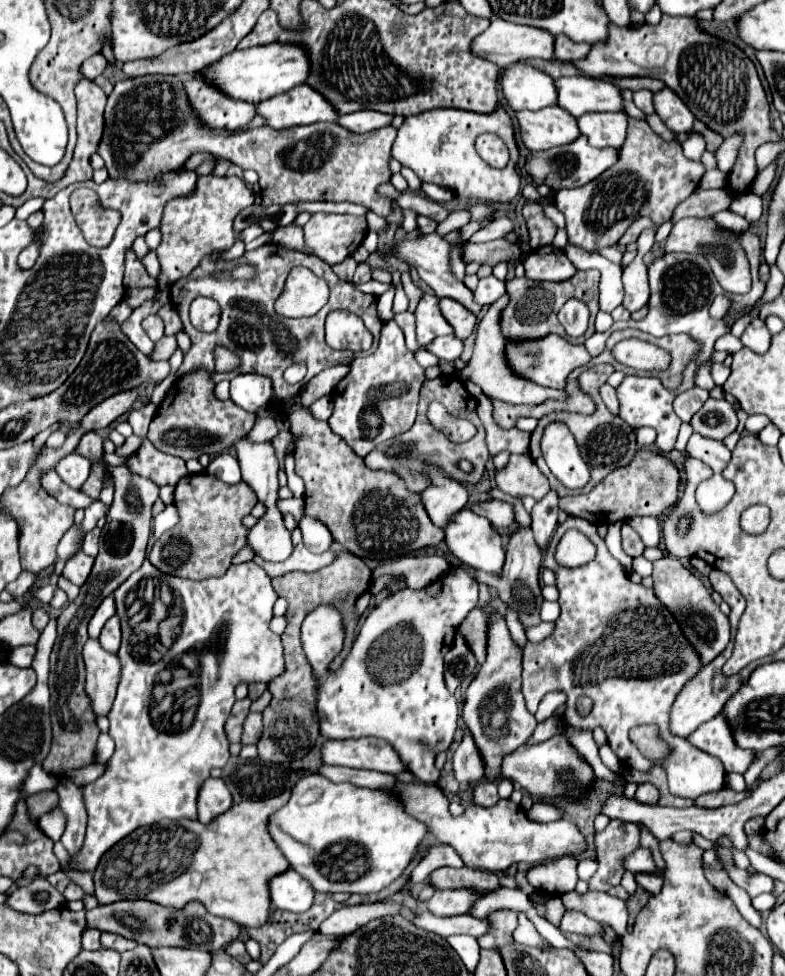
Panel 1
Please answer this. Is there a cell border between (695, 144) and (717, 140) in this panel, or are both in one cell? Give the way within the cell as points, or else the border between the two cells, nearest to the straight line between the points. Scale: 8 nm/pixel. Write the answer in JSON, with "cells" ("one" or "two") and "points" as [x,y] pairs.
{"cells":"two","points":[[692,131],[700,132],[705,137],[706,151]]}

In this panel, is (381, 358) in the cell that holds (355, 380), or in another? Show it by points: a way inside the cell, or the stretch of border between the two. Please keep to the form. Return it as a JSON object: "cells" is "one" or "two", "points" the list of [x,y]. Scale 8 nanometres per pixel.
{"cells":"one","points":[[362,382]]}

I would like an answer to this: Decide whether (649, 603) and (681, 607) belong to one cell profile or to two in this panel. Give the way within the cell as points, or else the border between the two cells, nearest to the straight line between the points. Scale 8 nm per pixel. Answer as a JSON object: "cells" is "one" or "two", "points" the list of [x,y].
{"cells":"two","points":[[653,588],[659,600],[665,604],[673,613],[673,616],[676,616],[676,619],[681,623],[685,636],[688,637],[693,645]]}

